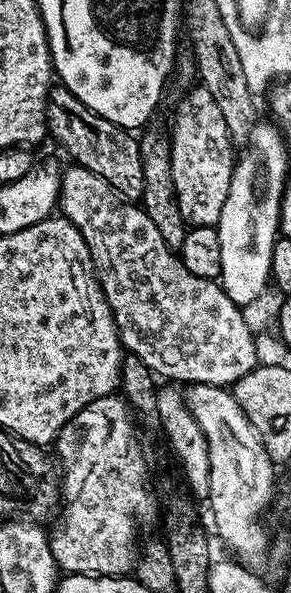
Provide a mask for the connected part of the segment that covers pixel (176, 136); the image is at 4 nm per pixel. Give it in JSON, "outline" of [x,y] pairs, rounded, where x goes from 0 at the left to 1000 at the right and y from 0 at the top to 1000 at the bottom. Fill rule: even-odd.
{"outline":[[[674,148],[608,179],[595,192],[595,226],[581,233],[588,256],[588,304],[629,371],[653,381],[742,381],[766,358],[766,337],[780,337],[780,317],[794,317],[794,297],[808,272],[808,248],[787,234],[780,202],[766,202],[725,155]]]}

